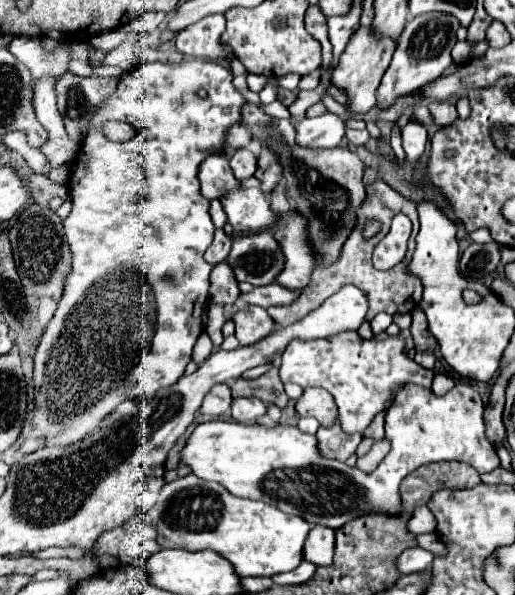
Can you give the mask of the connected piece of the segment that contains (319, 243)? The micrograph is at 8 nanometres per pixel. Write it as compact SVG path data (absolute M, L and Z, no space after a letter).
M255 104L243 106L241 124L251 128L253 138L259 140L261 146L269 146L279 154L283 178L287 182L287 194L293 200L293 208L299 210L309 220L309 240L313 242L317 254L321 256L319 266L329 266L339 258L341 246L355 228L357 222L355 210L365 198L363 186L365 164L349 148L333 148L321 152L297 148L293 140L295 138L293 124L289 120L277 120L267 116Z

